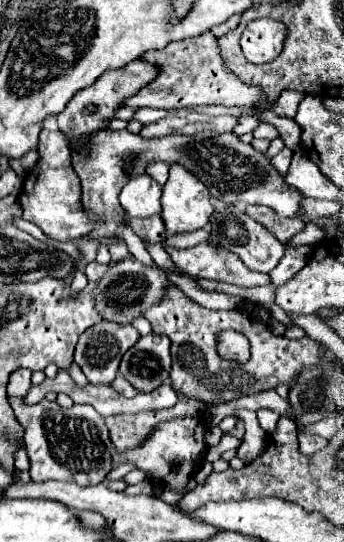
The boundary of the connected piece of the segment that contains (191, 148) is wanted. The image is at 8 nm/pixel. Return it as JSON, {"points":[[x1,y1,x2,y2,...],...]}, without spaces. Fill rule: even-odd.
{"points":[[104,130,104,132,96,132,96,136,88,140,88,144,90,144,90,152,96,152,96,160,88,160,88,164,84,164,84,160,76,160,74,156,72,164,82,182,84,212,94,214,98,222,88,236,78,240,78,250,82,254,82,260,76,260,74,272,80,270,80,266,86,266,88,262,96,258,100,238,118,236,118,230,130,222,130,218,126,216,124,208,118,202,118,194,130,178,142,176,150,162,166,162,166,164,184,166,202,184,208,186,212,198,218,198,226,204,234,204,234,202,262,204,262,206,272,208,278,216,296,218,300,200,304,198,300,196,300,192,284,184,284,178,272,168,270,160,262,152,256,152,250,144,242,144,240,138,232,132,228,134,200,132,194,136,174,134,174,136,146,140,140,134,132,134,128,130,120,130,120,132]]}

